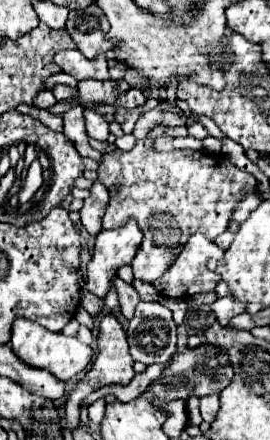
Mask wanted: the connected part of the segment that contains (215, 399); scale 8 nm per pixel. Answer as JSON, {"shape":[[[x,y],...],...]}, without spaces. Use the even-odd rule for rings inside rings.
{"shape":[[[207,395],[201,399],[201,417],[211,423],[219,411],[219,395]]]}

